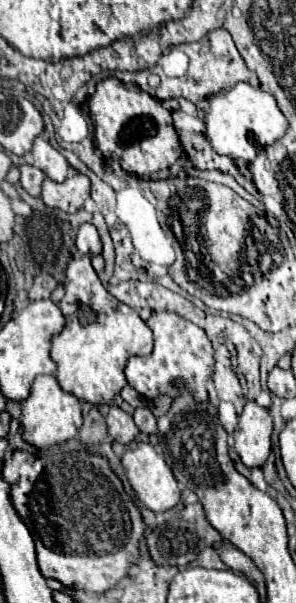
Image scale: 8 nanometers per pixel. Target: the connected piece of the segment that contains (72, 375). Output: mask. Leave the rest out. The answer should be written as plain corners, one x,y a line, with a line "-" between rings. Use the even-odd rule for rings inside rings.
89,256
71,258
67,266
65,298
59,308
65,316
63,330
53,336
51,358
57,362
57,380
63,390
91,404
109,402
125,384
123,364
127,356
147,356
153,348
153,334
141,316
111,296
91,266

